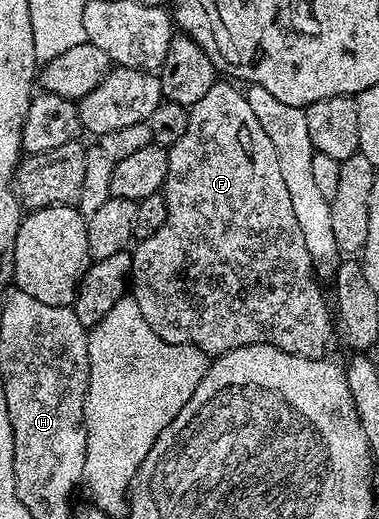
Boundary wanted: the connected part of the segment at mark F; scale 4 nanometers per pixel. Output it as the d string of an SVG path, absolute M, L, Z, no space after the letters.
M215 83L200 99L200 103L189 106L188 125L184 135L178 142L169 146L166 158L168 171L166 181L162 184L161 192L166 199L166 218L160 231L156 231L148 239L138 241L132 249L132 271L130 285L132 295L140 307L140 315L148 319L148 327L173 345L194 345L201 353L221 355L230 349L239 349L245 345L271 345L277 349L288 351L301 357L323 356L322 348L326 340L332 337L332 309L322 298L322 289L316 282L310 281L310 252L304 247L304 235L300 235L300 223L296 223L296 211L292 211L292 195L288 195L288 187L284 183L284 174L280 171L280 159L276 159L276 147L272 147L272 139L260 127L252 107L248 107L245 92L237 84Z

